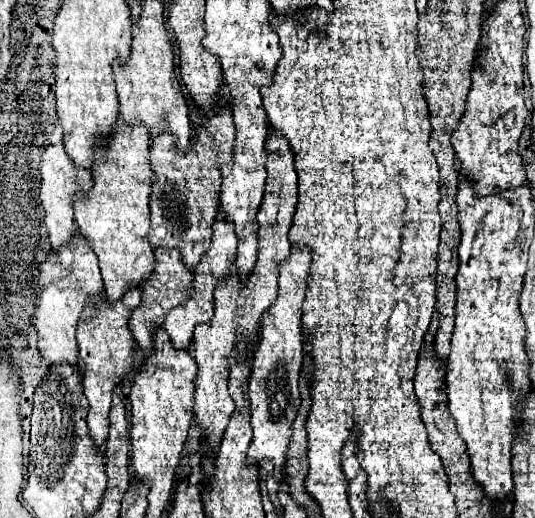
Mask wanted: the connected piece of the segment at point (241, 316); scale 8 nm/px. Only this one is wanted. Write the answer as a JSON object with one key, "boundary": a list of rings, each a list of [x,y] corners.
{"boundary":[[[269,129],[269,137],[265,141],[267,145],[267,181],[265,181],[265,195],[261,209],[257,213],[259,223],[259,253],[257,263],[249,277],[243,281],[235,271],[229,273],[223,281],[215,287],[215,313],[209,323],[197,325],[193,331],[193,357],[197,363],[197,377],[195,377],[195,421],[199,429],[205,431],[207,443],[211,447],[217,447],[217,439],[225,431],[229,417],[233,413],[233,399],[227,391],[227,379],[229,379],[229,355],[233,351],[233,345],[239,339],[247,341],[249,355],[255,351],[257,345],[257,333],[259,333],[259,319],[261,315],[275,303],[277,297],[277,277],[279,277],[279,261],[289,257],[289,225],[295,213],[297,205],[297,173],[293,165],[293,151],[289,149],[289,143],[277,129]]]}

